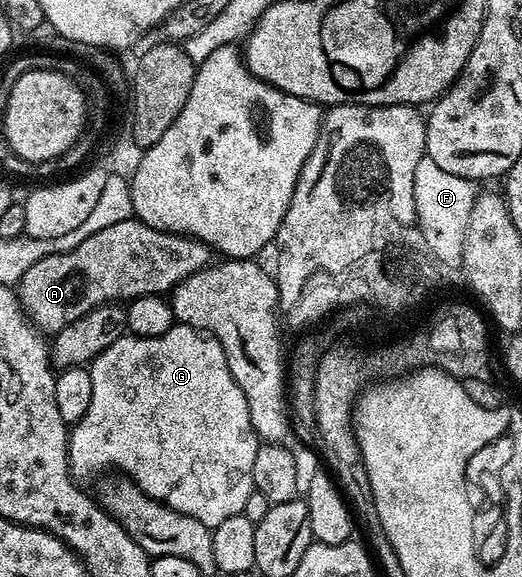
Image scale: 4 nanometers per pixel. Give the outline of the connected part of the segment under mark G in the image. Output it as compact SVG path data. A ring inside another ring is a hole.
M173 324L162 336L149 338L125 336L114 340L110 348L106 348L97 358L92 359L87 371L90 376L90 408L86 408L86 412L81 416L80 421L71 427L68 435L68 464L73 479L88 478L92 470L112 466L108 468L123 472L154 500L186 516L194 516L194 520L202 520L202 524L206 524L209 528L215 528L232 516L243 514L246 500L250 499L254 491L254 456L258 456L258 448L262 445L262 440L254 432L246 396L242 396L242 388L238 388L238 380L234 380L228 357L220 341L213 338L211 334L195 330L192 326Z

